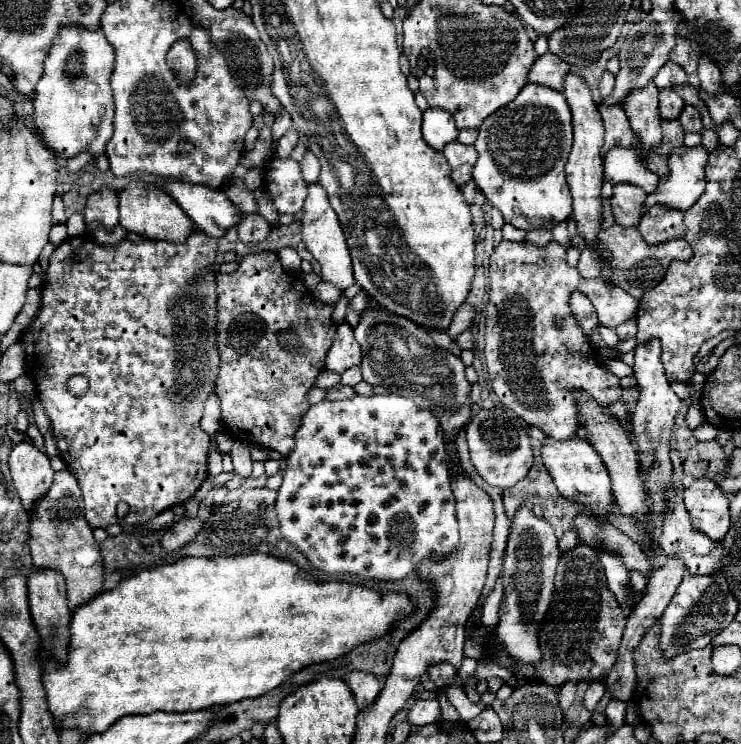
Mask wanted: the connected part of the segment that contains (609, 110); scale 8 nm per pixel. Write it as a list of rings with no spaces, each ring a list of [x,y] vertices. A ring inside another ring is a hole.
[[[600,105],[602,121],[606,127],[606,139],[602,147],[602,155],[606,155],[612,147],[631,148],[634,143],[634,131],[630,121],[620,105]]]

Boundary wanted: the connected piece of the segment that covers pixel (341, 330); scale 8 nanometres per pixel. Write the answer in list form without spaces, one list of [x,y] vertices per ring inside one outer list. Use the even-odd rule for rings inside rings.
[[[340,323],[336,327],[336,335],[332,341],[332,347],[326,355],[326,369],[344,373],[352,365],[360,365],[360,345],[354,338],[354,328],[348,323]]]

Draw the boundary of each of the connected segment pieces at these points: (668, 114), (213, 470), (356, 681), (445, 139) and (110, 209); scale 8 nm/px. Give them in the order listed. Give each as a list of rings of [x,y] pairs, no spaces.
[[[672,87],[660,89],[660,117],[662,119],[678,119],[682,109],[684,109],[684,101]]]
[[[210,441],[210,451],[208,451],[208,473],[210,475],[222,473],[222,455],[218,453],[214,441]]]
[[[348,671],[348,687],[354,693],[358,709],[364,709],[366,705],[370,705],[372,699],[376,699],[378,691],[382,689],[380,681],[366,671]]]
[[[426,109],[422,121],[422,135],[432,149],[442,149],[444,145],[452,143],[458,137],[458,129],[448,111]]]
[[[102,187],[98,193],[90,195],[84,211],[88,231],[106,229],[112,231],[118,225],[118,195],[110,187]]]

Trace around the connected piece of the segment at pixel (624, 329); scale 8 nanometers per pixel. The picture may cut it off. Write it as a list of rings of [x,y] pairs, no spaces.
[[[628,319],[626,323],[618,325],[618,327],[616,327],[616,333],[618,333],[620,341],[634,337],[634,335],[636,335],[636,319]]]

